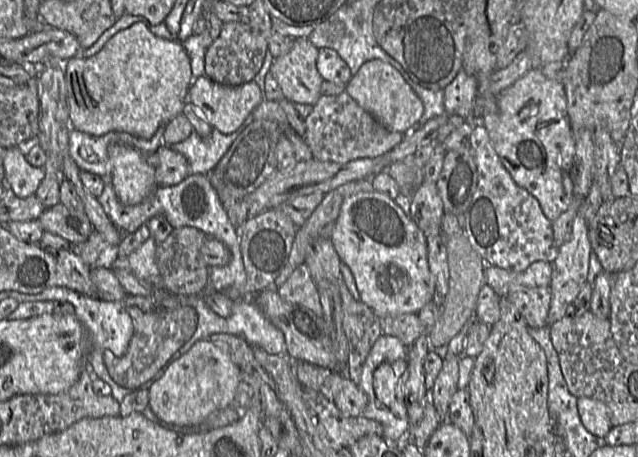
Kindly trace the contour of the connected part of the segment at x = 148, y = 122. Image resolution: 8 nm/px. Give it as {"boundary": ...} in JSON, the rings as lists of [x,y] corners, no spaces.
{"boundary":[[[144,22],[118,32],[93,57],[69,59],[64,63],[64,69],[70,126],[96,137],[119,131],[151,138],[159,127],[183,113],[193,83],[190,58],[183,43],[175,38],[164,39],[154,35]]]}

